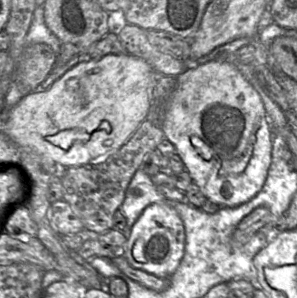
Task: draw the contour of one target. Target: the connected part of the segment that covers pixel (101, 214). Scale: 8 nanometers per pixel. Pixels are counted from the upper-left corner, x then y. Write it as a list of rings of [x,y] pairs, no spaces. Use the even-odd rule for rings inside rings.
[[[144,120],[128,141],[113,155],[97,163],[70,166],[62,173],[63,200],[68,202],[86,232],[105,233],[114,228],[114,214],[124,201],[127,187],[144,157],[165,138],[160,126]]]

